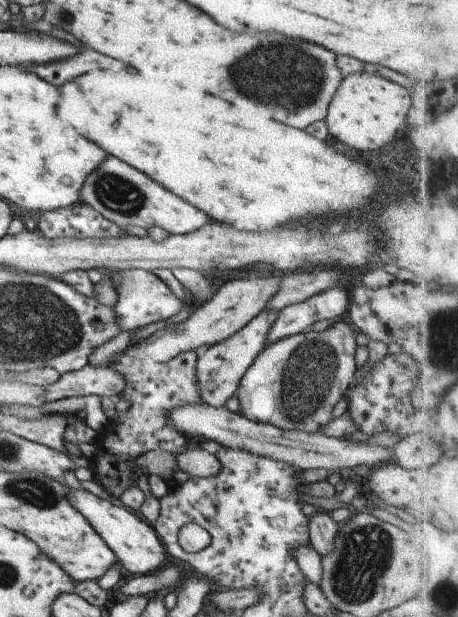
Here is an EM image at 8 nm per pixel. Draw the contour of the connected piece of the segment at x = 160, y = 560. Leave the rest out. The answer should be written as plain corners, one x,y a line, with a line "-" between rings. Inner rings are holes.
63,483
63,485
67,490
67,498
71,507
74,507
75,511
87,520
93,531
107,544
120,562
124,573
135,573
140,576
168,564
170,560
167,553
151,525
141,521
137,515
131,515
127,509
110,503
109,499
96,497
83,488
71,489
66,484

